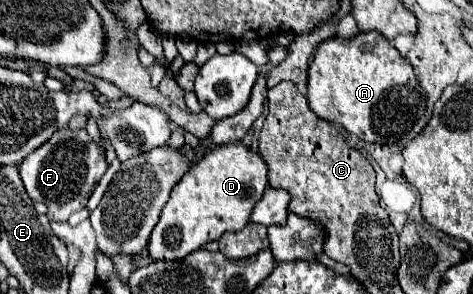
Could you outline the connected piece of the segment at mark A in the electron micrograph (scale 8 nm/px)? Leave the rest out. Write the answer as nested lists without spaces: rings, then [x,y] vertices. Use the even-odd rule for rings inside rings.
[[[363,32],[353,38],[327,38],[315,52],[309,66],[307,100],[319,118],[341,124],[365,142],[393,144],[425,112],[423,98],[415,94],[417,76],[413,66],[379,32]]]

